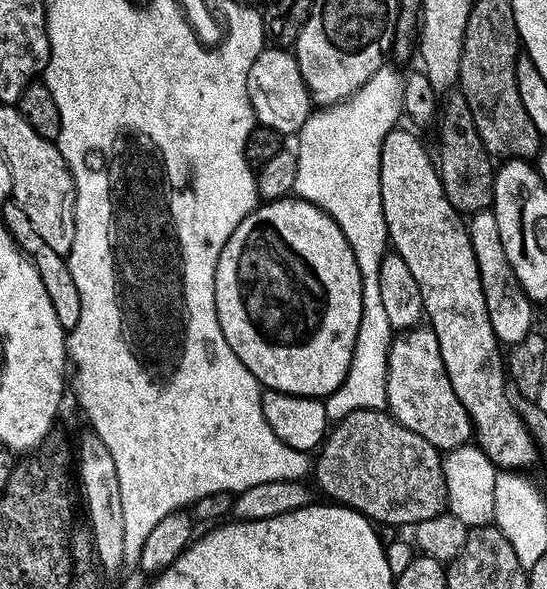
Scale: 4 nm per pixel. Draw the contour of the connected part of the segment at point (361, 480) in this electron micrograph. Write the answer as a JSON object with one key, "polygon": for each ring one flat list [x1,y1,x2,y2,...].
{"polygon":[[384,409,354,411,333,424,325,436,314,461,316,485,329,502,357,509,363,517,377,526,415,527,423,520,434,519,448,507,448,492,444,482,444,463,441,450,436,449,421,435,410,431]]}

